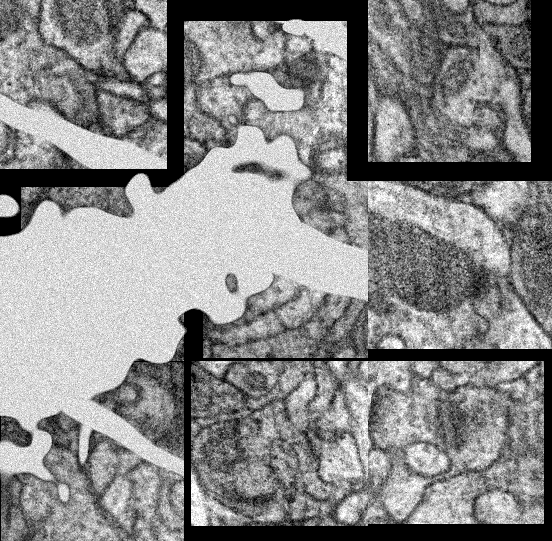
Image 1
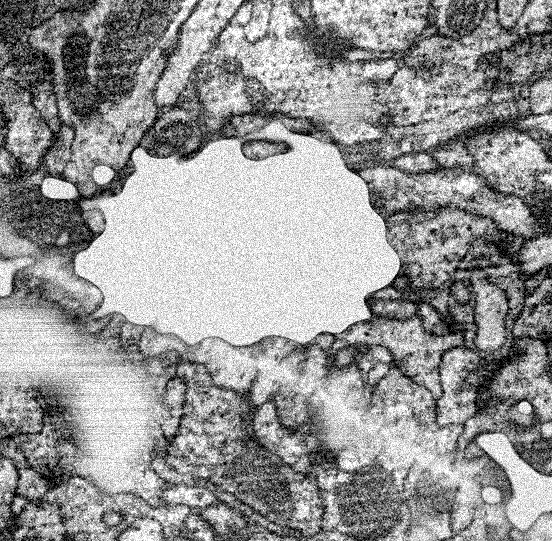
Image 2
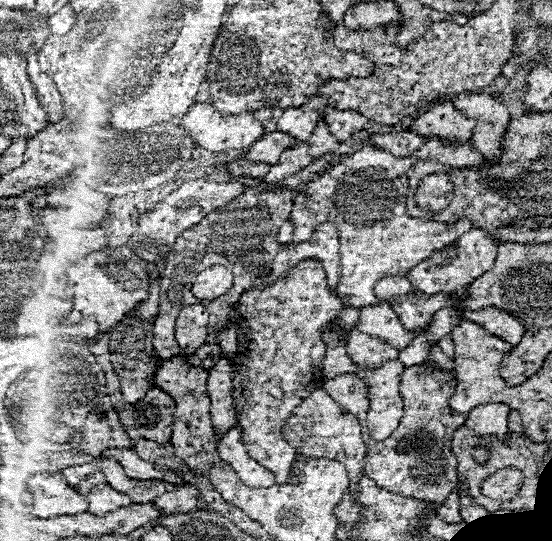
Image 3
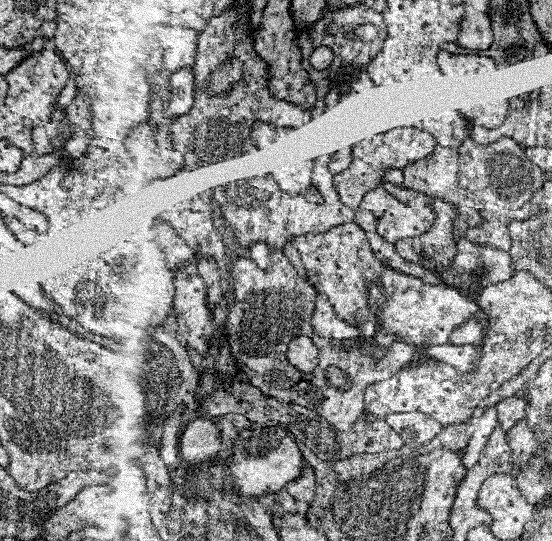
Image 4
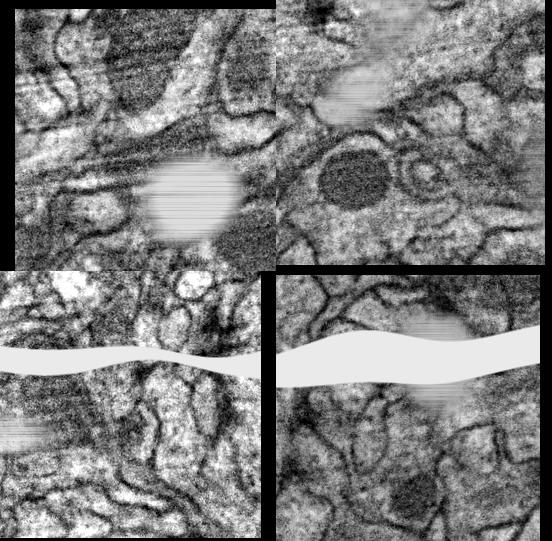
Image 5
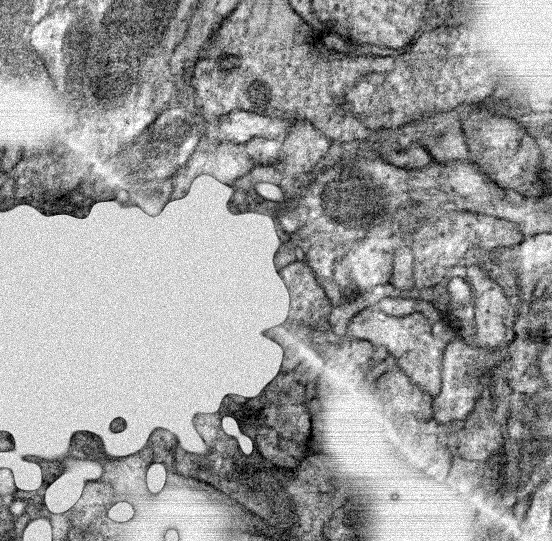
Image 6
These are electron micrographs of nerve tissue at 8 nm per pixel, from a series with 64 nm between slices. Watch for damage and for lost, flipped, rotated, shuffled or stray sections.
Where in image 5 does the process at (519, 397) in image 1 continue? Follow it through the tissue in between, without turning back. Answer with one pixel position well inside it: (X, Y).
(437, 533)

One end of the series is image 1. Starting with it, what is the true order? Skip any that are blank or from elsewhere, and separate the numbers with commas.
1, 3, 5, 4, 6, 2

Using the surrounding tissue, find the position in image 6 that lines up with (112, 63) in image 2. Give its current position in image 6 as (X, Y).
(111, 60)

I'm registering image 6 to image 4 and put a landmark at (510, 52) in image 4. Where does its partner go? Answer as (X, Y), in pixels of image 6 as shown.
(514, 465)

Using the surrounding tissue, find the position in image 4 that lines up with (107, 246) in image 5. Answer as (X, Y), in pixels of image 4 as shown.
(234, 447)

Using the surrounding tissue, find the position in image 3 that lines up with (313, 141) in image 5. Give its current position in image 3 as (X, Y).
(323, 156)

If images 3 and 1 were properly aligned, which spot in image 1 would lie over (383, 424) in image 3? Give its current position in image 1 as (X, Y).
(433, 459)

